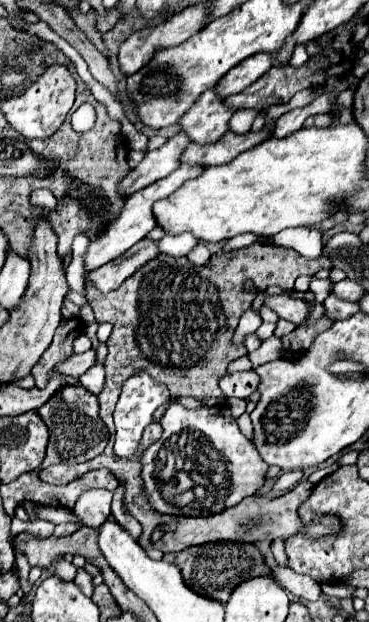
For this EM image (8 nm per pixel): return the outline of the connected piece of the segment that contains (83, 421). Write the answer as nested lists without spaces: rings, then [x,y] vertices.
[[[83,386],[63,388],[37,412],[45,420],[49,432],[51,432],[47,456],[41,464],[41,468],[45,468],[49,464],[57,464],[57,462],[65,462],[65,464],[87,462],[87,460],[99,456],[105,450],[107,440],[109,440],[109,432],[107,432],[107,426],[103,424],[103,420],[99,418],[97,396],[93,396]]]

